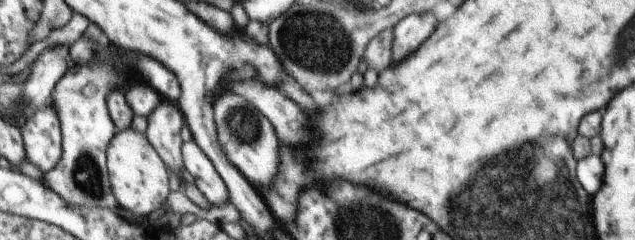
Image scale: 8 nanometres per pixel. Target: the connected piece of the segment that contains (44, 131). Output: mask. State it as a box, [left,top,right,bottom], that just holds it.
[22,105,65,172]

